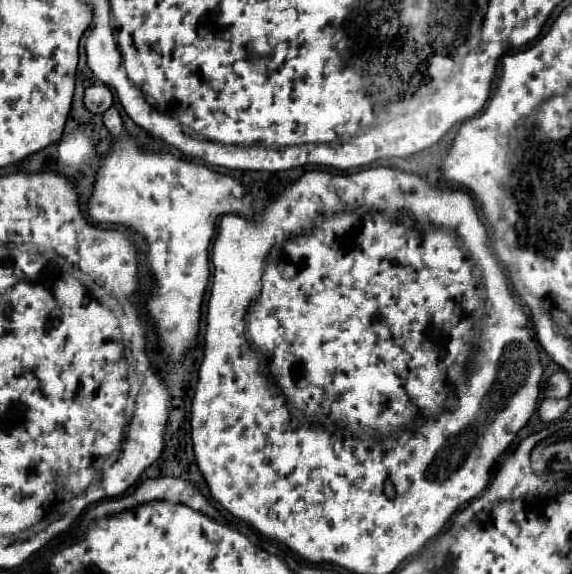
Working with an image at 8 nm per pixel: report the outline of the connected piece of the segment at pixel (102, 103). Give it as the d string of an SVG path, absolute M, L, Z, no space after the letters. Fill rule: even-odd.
M97 84L85 90L85 106L89 112L103 114L107 108L111 108L111 104L113 104L113 94L107 86Z

